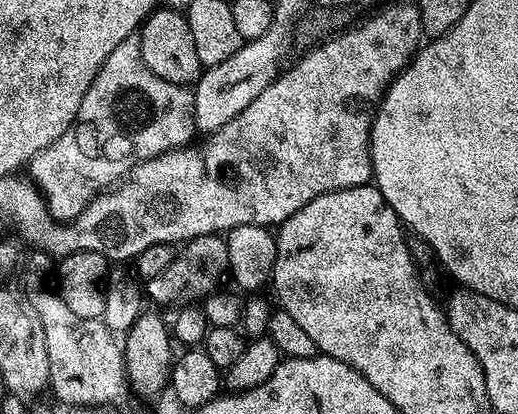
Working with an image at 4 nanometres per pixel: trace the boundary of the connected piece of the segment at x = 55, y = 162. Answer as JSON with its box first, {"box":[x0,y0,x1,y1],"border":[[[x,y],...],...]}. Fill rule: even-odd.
{"box":[28,33,196,222],"border":[[[132,33],[128,40],[116,44],[112,56],[104,60],[96,80],[92,80],[92,88],[84,92],[80,112],[66,129],[64,136],[32,156],[28,174],[46,199],[50,215],[57,222],[72,222],[96,195],[125,179],[139,162],[147,162],[149,158],[155,158],[169,150],[185,147],[193,139],[190,138],[193,134],[196,134],[193,93],[185,86],[160,80],[153,74],[142,59],[139,35]]]}

